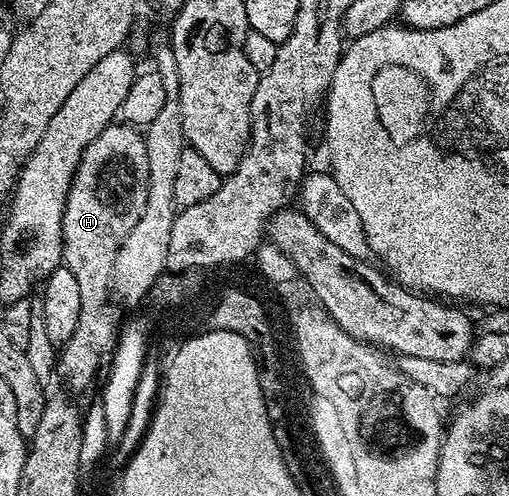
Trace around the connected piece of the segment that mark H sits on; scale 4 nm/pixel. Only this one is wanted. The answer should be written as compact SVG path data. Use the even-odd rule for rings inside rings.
M113 122L87 146L75 172L71 189L66 198L63 226L63 262L77 276L81 288L81 320L76 331L64 342L57 354L57 374L75 390L83 390L95 378L99 361L110 359L115 353L120 331L115 326L115 310L107 306L107 297L113 294L111 273L117 260L117 252L137 224L148 200L148 152L144 135L134 127Z

